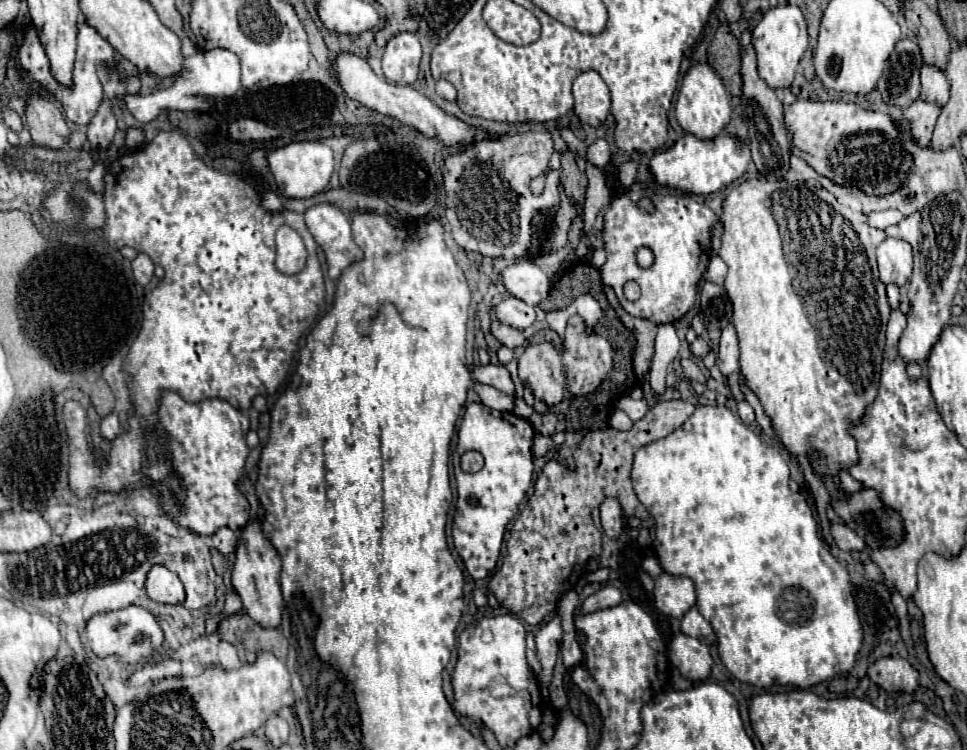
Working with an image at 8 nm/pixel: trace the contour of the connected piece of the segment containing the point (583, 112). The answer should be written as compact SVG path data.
M595 70L581 72L573 82L573 98L575 98L575 114L581 122L589 126L601 126L609 116L609 88Z

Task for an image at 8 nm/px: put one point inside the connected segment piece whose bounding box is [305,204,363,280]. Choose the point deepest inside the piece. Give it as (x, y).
(329, 225)

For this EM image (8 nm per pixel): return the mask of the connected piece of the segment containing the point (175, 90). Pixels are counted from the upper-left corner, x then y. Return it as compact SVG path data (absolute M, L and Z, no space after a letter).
M215 48L209 52L197 52L183 60L181 72L173 78L173 84L169 88L157 90L149 96L125 96L127 108L131 114L141 122L151 122L159 112L165 110L213 110L215 102L231 98L239 90L239 58L223 48Z

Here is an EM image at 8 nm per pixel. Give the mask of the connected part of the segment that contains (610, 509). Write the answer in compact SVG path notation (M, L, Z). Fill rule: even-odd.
M605 498L601 504L601 526L609 538L617 538L623 530L623 508L615 498Z

